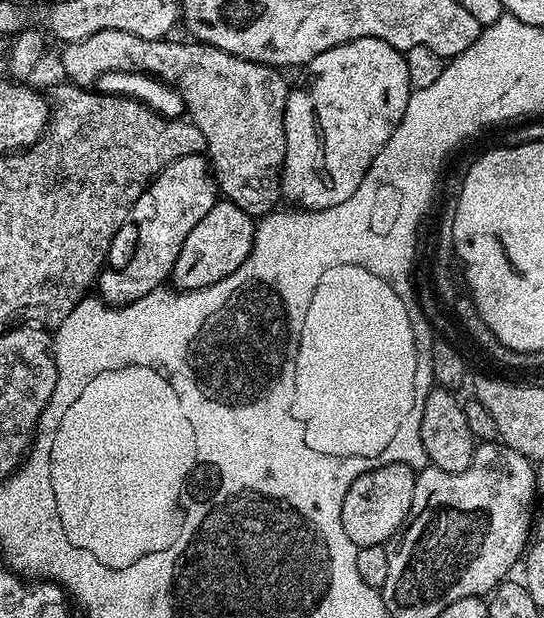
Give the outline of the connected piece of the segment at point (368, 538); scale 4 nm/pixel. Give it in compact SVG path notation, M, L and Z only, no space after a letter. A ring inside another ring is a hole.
M384 463L365 471L346 489L342 502L342 524L344 533L354 542L355 547L389 544L401 531L412 509L415 468L409 463Z

